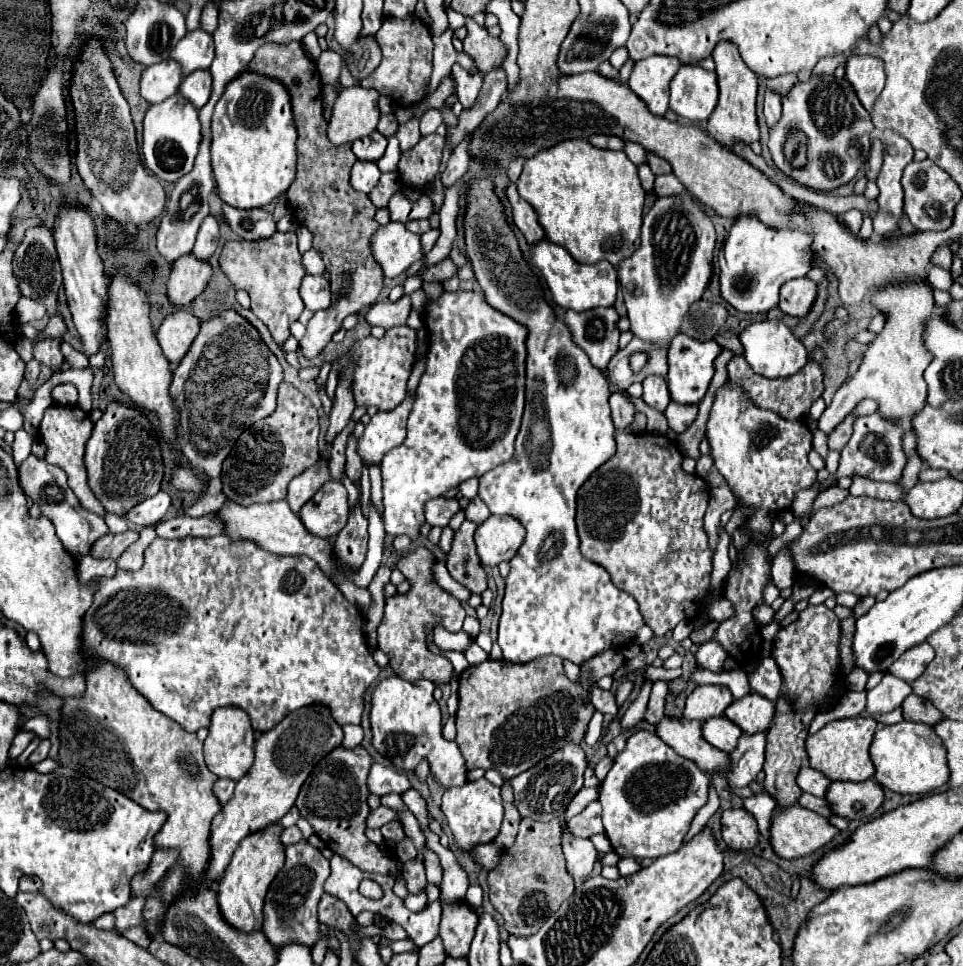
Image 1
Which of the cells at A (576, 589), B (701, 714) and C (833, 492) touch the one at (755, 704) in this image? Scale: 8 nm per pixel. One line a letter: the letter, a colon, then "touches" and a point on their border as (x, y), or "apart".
A: apart
B: touches (727, 706)
C: apart

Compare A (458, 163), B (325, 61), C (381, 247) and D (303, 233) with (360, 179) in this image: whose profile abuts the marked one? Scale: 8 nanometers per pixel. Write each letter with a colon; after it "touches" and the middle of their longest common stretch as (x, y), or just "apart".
A: apart
B: apart
C: apart
D: apart

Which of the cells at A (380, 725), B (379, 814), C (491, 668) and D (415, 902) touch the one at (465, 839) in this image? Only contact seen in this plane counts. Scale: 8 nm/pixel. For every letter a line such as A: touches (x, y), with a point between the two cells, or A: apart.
A: touches (456, 786)
B: apart
C: touches (502, 814)
D: apart

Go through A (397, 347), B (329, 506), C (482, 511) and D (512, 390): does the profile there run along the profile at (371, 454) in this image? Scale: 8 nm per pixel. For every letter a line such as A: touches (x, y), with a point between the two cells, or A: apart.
A: touches (394, 409)
B: apart
C: apart
D: touches (405, 434)

